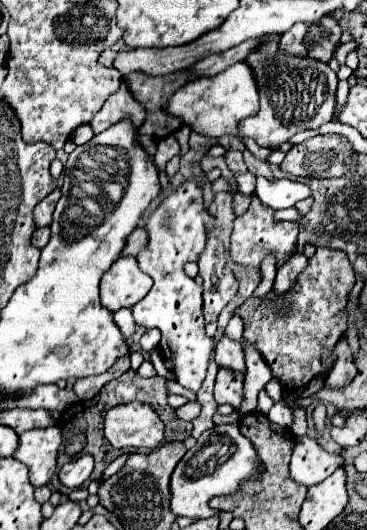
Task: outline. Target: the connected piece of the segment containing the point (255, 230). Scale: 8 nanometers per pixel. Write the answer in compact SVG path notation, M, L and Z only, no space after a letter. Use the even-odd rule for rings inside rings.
M256 195L252 197L252 203L248 207L248 211L244 215L240 215L236 221L234 221L234 231L232 231L232 245L230 245L230 257L234 263L240 263L240 265L252 265L252 267L258 267L262 263L262 259L274 251L276 255L276 263L282 265L286 263L294 249L296 249L296 235L298 235L298 227L294 221L280 221L276 223L274 217L272 217L272 209L266 207Z

